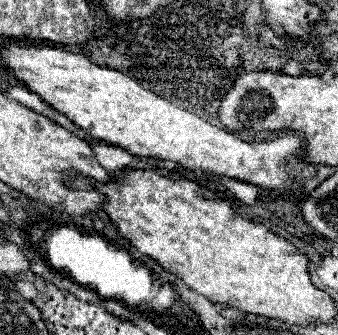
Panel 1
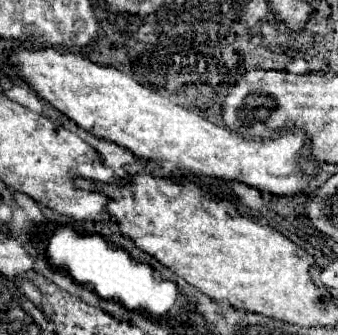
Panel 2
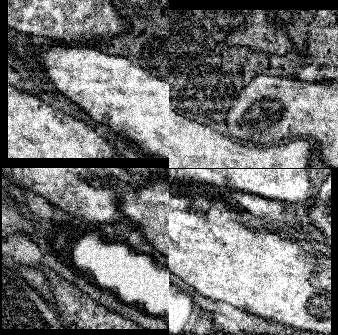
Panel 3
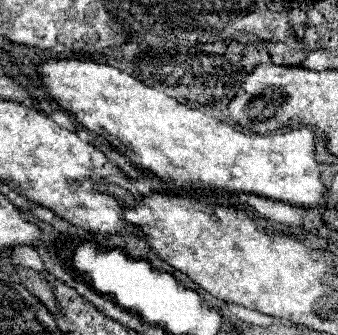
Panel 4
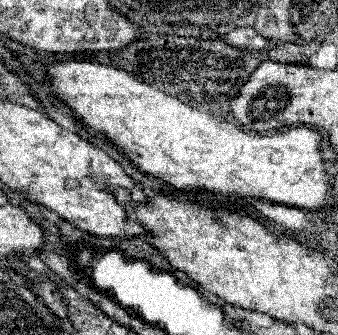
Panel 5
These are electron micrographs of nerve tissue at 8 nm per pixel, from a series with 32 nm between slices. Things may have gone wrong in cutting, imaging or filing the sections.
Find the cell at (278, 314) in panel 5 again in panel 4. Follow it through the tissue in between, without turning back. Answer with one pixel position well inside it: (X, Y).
(218, 247)

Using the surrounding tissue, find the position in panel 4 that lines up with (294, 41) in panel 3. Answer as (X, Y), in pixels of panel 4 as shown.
(294, 31)

